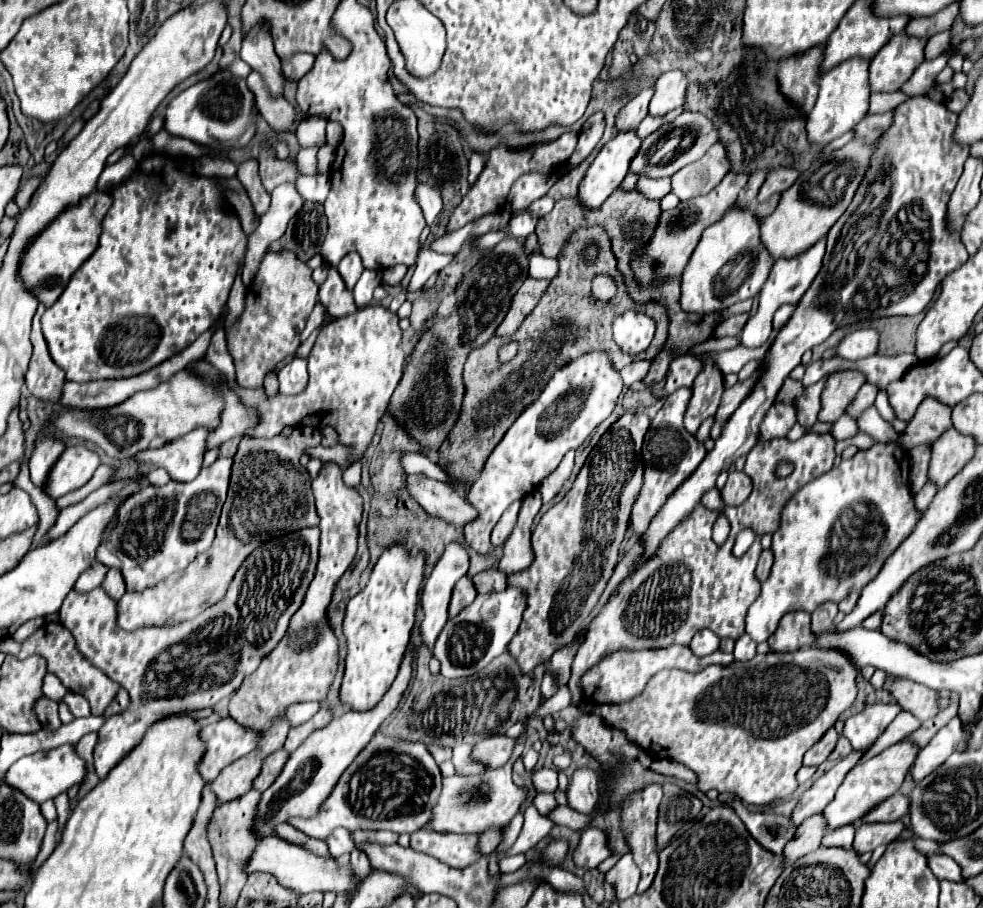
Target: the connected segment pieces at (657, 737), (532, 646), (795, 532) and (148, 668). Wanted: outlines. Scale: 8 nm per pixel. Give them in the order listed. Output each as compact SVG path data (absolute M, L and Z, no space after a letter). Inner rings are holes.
M804 647L800 651L794 653L766 653L766 655L756 655L750 661L734 661L732 665L708 665L706 669L698 671L698 673L690 673L690 671L680 671L680 669L666 669L656 673L656 677L652 677L652 681L648 681L648 689L644 689L644 693L640 693L640 697L634 697L632 701L626 703L614 703L614 705L596 705L592 709L592 713L598 713L606 723L610 723L612 727L624 729L626 735L638 743L640 747L644 747L648 753L652 753L652 757L656 759L676 759L680 763L684 763L686 767L690 767L696 775L698 775L698 789L702 789L704 793L708 789L718 789L718 793L736 793L740 795L740 799L744 803L752 803L752 805L768 805L772 801L778 799L786 799L788 795L794 793L794 789L798 787L796 781L796 771L802 767L802 757L804 753L836 723L838 715L842 711L846 711L858 693L856 687L856 677L858 677L858 667L852 665L852 659L842 653L840 649L822 649L822 647Z
M624 413L600 437L572 489L536 525L532 533L532 565L508 577L508 587L516 587L526 595L524 619L508 645L508 653L516 659L522 673L548 663L556 649L576 637L584 619L598 605L618 563L628 513L640 491L644 471L640 449L648 427L650 419L646 413ZM632 433L636 433L636 441Z
M876 443L870 449L858 449L858 453L842 461L840 467L824 473L816 481L810 481L788 501L780 529L772 535L774 565L770 577L762 583L760 597L750 605L746 615L746 633L756 641L766 641L784 613L804 609L812 613L824 601L842 601L848 593L860 591L876 573L884 561L898 549L898 545L912 533L922 519L922 511L916 509L914 495L908 481L908 455L898 443Z
M306 527L300 531L286 533L282 537L274 537L272 541L266 541L238 569L224 601L218 601L216 605L208 607L204 613L200 613L200 617L196 617L196 621L184 621L172 627L146 627L128 633L116 625L116 601L110 599L100 587L88 593L76 593L76 591L68 593L60 609L60 623L64 623L66 629L70 629L76 641L76 649L84 655L84 659L96 669L104 671L112 681L120 683L130 693L132 699L132 705L124 713L110 717L98 731L98 743L94 747L94 753L96 753L96 773L100 779L106 779L106 775L120 763L120 759L124 759L132 751L132 747L136 747L136 743L142 741L144 733L154 721L158 721L158 717L174 715L186 709L214 707L220 699L232 695L242 685L244 677L256 671L260 661L286 635L292 615L300 609L308 585L316 573L318 547L320 547L318 527ZM246 579L248 579L248 605L246 605L248 611L244 611L244 629L242 629L240 627L242 611L238 609L238 599L242 595Z

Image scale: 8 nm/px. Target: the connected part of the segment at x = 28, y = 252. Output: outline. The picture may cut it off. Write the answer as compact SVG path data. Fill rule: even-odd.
M94 191L84 201L66 207L56 221L52 221L44 233L38 233L22 253L18 277L26 291L30 291L38 303L50 307L66 289L72 273L94 253L100 237L100 223L104 213L110 209L112 199L104 191Z

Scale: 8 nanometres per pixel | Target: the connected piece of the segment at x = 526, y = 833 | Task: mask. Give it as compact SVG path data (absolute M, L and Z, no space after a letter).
M528 805L528 809L524 811L524 827L522 827L516 843L508 851L500 853L500 857L502 855L512 855L512 853L526 853L540 839L544 839L552 831L552 827L554 827L552 819L540 815L534 805Z

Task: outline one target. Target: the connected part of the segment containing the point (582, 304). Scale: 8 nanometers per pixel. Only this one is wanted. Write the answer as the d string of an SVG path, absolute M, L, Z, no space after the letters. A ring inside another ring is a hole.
M590 227L590 229L578 229L566 247L562 249L560 257L560 271L552 279L550 287L540 299L540 305L534 307L534 311L524 319L524 323L518 327L518 331L508 339L492 337L486 345L480 349L474 349L468 355L468 361L464 365L464 385L466 395L460 411L460 419L456 421L454 429L446 437L446 441L438 449L438 463L442 469L452 477L454 487L466 487L476 479L476 473L484 467L484 461L492 453L492 449L498 445L498 441L504 437L508 427L516 421L516 417L542 393L544 385L550 381L550 377L562 369L564 365L572 363L574 359L592 353L592 351L604 351L610 361L614 363L614 369L622 369L630 361L648 359L656 355L664 341L668 331L668 315L664 307L656 303L638 305L634 303L628 293L624 291L624 279L620 273L616 273L616 259L612 257L610 241L604 229ZM588 245L596 247L596 257L586 259L584 249ZM596 275L610 275L616 281L616 295L608 301L600 301L590 291L590 281ZM634 309L642 311L648 317L656 321L656 335L646 351L640 355L624 355L622 349L612 339L612 321L618 313ZM506 341L516 341L520 345L518 355L510 363L498 363L498 349Z

